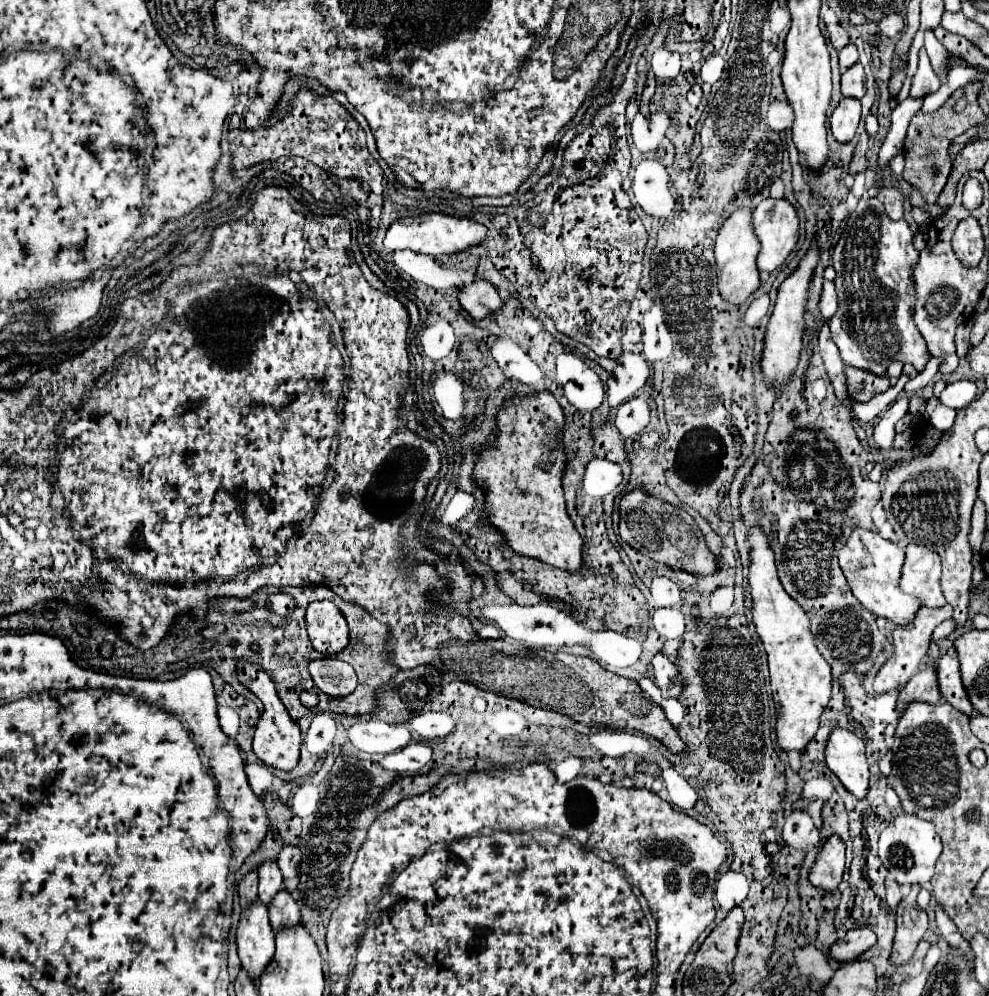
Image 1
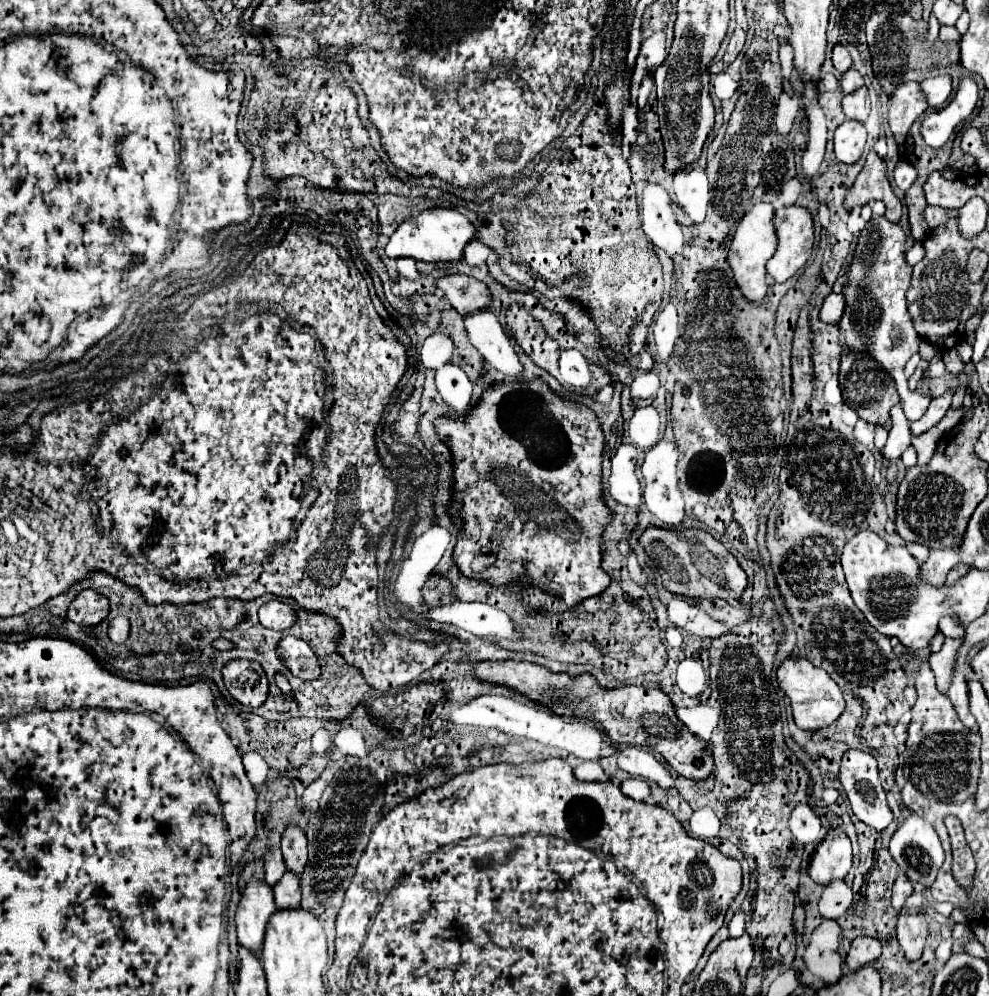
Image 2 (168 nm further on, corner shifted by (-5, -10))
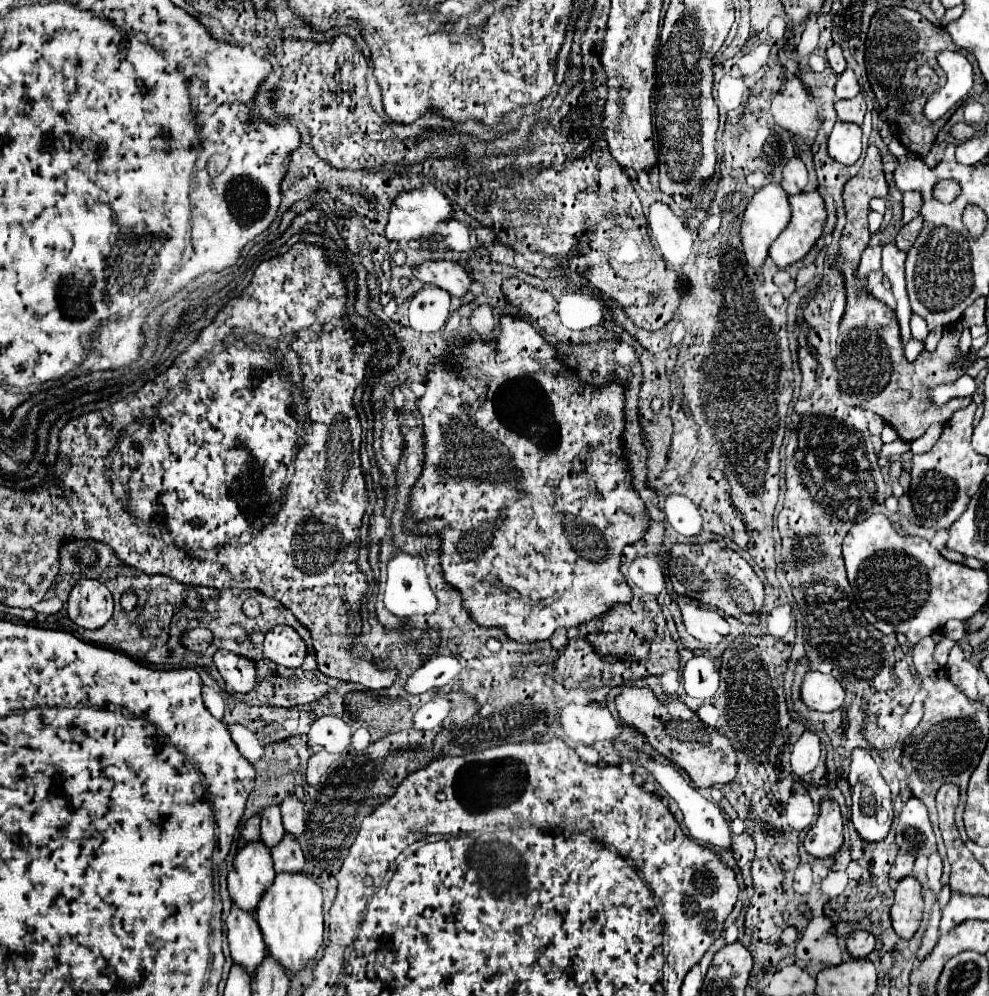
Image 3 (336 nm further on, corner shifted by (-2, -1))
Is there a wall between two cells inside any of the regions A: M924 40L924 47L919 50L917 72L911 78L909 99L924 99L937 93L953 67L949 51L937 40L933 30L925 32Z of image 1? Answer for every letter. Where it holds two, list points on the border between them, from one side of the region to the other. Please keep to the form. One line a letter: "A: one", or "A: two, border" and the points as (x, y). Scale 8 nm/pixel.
A: two, border (924, 47), (931, 67), (941, 82)

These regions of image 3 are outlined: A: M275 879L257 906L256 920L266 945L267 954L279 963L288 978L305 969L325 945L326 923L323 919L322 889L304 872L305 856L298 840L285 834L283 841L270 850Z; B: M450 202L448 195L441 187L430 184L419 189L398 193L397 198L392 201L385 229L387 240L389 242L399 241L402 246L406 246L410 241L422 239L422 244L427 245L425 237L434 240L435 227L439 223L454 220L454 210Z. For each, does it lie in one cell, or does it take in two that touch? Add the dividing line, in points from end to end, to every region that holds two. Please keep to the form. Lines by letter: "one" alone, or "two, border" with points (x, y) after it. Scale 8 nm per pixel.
A: two, border (303, 872), (289, 872), (275, 873)
B: one

